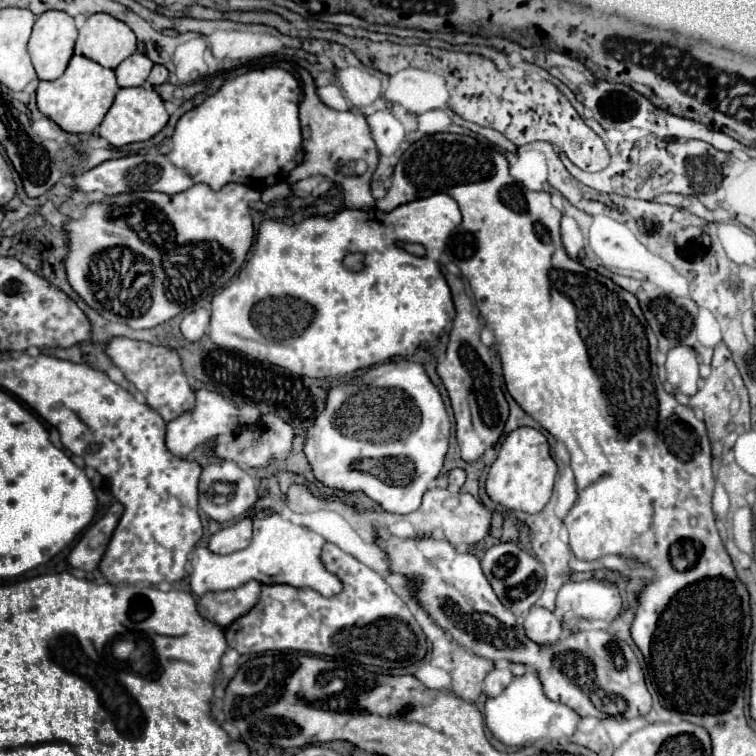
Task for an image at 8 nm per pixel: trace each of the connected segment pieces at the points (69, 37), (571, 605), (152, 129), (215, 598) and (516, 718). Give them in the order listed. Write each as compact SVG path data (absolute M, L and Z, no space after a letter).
M44 11L38 15L30 35L28 53L40 81L54 81L66 71L76 37L78 31L74 19L68 13Z
M566 581L556 597L556 607L562 605L568 605L568 611L564 611L564 627L566 623L584 619L610 623L622 613L618 589L604 581Z
M130 87L130 89L120 89L114 97L112 107L108 109L104 121L100 123L98 135L104 137L110 145L122 147L128 143L136 141L146 141L160 133L168 123L168 113L164 109L162 97L154 89L144 89L144 87Z
M260 583L240 585L228 591L208 591L198 599L198 613L220 627L228 627L256 605L258 595Z
M526 671L522 677L514 677L510 685L498 695L486 701L484 721L492 735L510 747L524 747L530 741L538 739L560 739L570 737L576 731L580 717L562 703L550 701L536 677L536 671Z

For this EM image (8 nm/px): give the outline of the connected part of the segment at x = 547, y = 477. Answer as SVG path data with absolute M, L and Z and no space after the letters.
M518 427L506 435L496 461L488 471L486 493L494 503L504 505L506 509L540 513L550 501L556 473L558 465L550 453L546 435L534 427Z

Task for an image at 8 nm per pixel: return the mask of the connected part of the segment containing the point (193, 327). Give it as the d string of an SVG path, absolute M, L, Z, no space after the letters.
M204 307L200 309L194 309L190 311L184 319L182 319L182 335L188 339L188 341L198 341L204 333L206 333L206 327L210 323L210 311L206 311Z

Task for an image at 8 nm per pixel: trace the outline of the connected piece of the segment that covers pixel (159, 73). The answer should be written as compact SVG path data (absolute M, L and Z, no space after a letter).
M154 65L152 71L150 71L150 75L148 75L148 79L146 79L146 83L152 85L152 87L162 85L166 81L168 81L168 69L164 65Z

